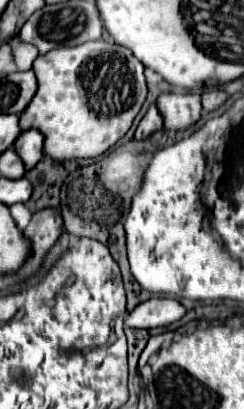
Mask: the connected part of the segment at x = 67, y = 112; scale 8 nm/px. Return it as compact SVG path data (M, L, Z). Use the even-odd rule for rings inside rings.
M105 40L85 42L75 48L57 48L43 56L37 56L33 62L33 72L37 76L39 88L27 110L19 114L19 126L23 132L35 128L43 134L43 154L49 156L55 164L61 164L65 160L101 156L127 134L147 98L143 64L133 56L129 48Z

